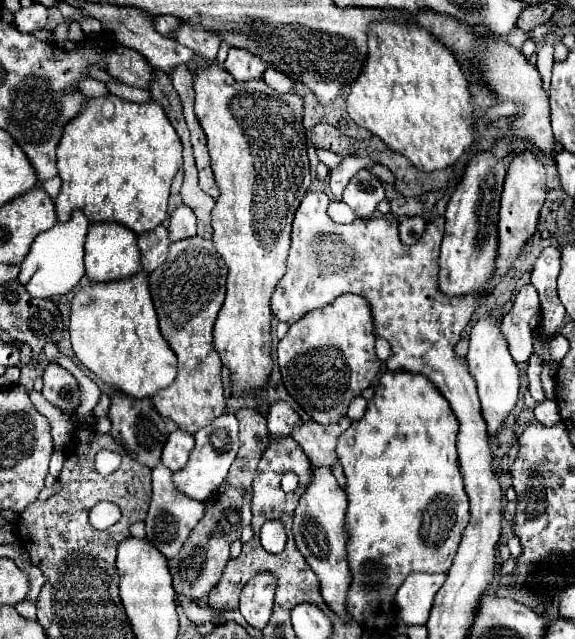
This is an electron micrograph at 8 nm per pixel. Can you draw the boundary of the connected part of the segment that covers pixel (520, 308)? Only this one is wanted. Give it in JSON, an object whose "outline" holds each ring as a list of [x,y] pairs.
{"outline":[[[527,284],[515,296],[511,312],[505,314],[501,320],[501,334],[505,336],[509,352],[515,358],[515,362],[527,362],[533,354],[529,320],[537,310],[539,310],[537,290],[531,284]]]}

